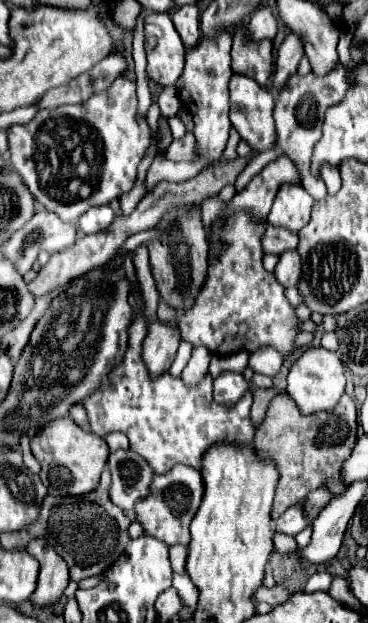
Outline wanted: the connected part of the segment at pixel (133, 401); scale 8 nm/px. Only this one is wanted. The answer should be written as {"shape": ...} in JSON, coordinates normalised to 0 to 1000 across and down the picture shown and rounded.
{"shape":[[[375,504],[353,520],[353,546],[337,581],[299,597],[299,616],[223,645],[245,671],[245,690],[266,700],[337,693],[353,706],[353,722],[391,732],[424,761],[462,758],[473,745],[505,745],[543,754],[560,722],[598,709],[630,709],[652,719],[685,713],[696,693],[679,677],[685,629],[668,629],[641,652],[614,655],[587,648],[576,639],[571,600],[560,600],[538,623],[505,623],[489,607],[467,607],[462,600],[408,610],[386,581],[386,546],[397,536],[397,514]]]}

